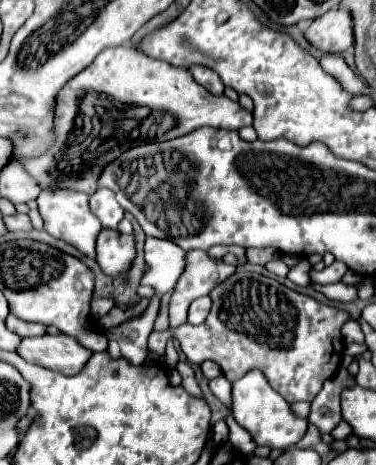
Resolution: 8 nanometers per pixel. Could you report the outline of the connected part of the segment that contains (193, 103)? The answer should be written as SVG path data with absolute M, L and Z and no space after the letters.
M120 45L114 49L104 49L92 65L80 71L72 81L68 81L62 91L58 93L58 109L54 115L54 143L36 159L16 159L30 177L34 177L40 189L56 191L56 189L70 189L92 195L98 189L100 171L116 157L120 157L128 147L140 147L140 143L156 143L182 137L198 127L222 127L222 129L242 129L252 125L252 113L244 111L240 103L230 101L226 95L216 97L200 87L188 69L174 67L166 61L150 59L144 53Z

